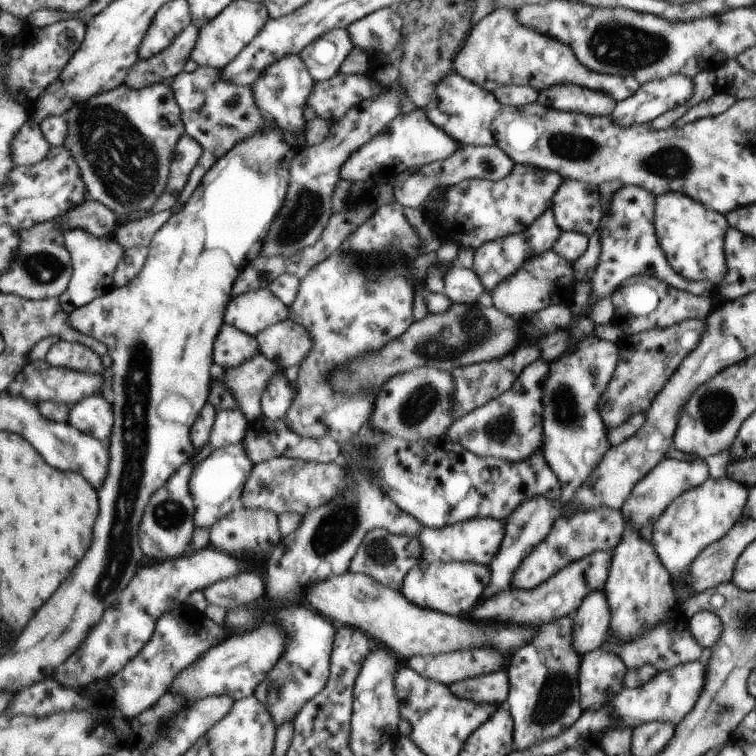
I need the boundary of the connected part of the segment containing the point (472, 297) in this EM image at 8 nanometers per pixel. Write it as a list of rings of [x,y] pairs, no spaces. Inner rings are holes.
[[[453,266],[443,278],[443,293],[452,303],[474,304],[486,292],[485,285],[473,269]]]

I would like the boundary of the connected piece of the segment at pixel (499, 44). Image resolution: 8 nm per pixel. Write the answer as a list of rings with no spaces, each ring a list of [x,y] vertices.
[[[497,8],[471,27],[454,57],[453,66],[460,76],[491,93],[500,86],[531,86],[536,92],[542,92],[546,88],[568,82],[594,92],[606,92],[617,103],[629,99],[641,87],[640,81],[634,75],[597,73],[586,68],[573,49],[562,44],[561,40],[522,26],[513,8]]]

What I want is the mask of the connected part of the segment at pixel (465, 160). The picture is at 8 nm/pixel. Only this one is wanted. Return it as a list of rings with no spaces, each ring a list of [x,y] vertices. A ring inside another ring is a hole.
[[[460,144],[458,150],[450,158],[424,164],[410,178],[406,178],[399,186],[395,186],[393,188],[394,198],[396,198],[396,203],[402,204],[403,207],[420,208],[434,190],[450,188],[470,179],[502,180],[513,171],[514,165],[513,157],[496,145],[476,147]]]

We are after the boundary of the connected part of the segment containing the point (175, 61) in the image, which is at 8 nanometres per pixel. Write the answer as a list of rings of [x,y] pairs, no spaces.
[[[191,22],[165,51],[150,60],[138,61],[126,84],[134,90],[144,90],[150,84],[169,83],[184,71],[198,37],[199,28]]]

